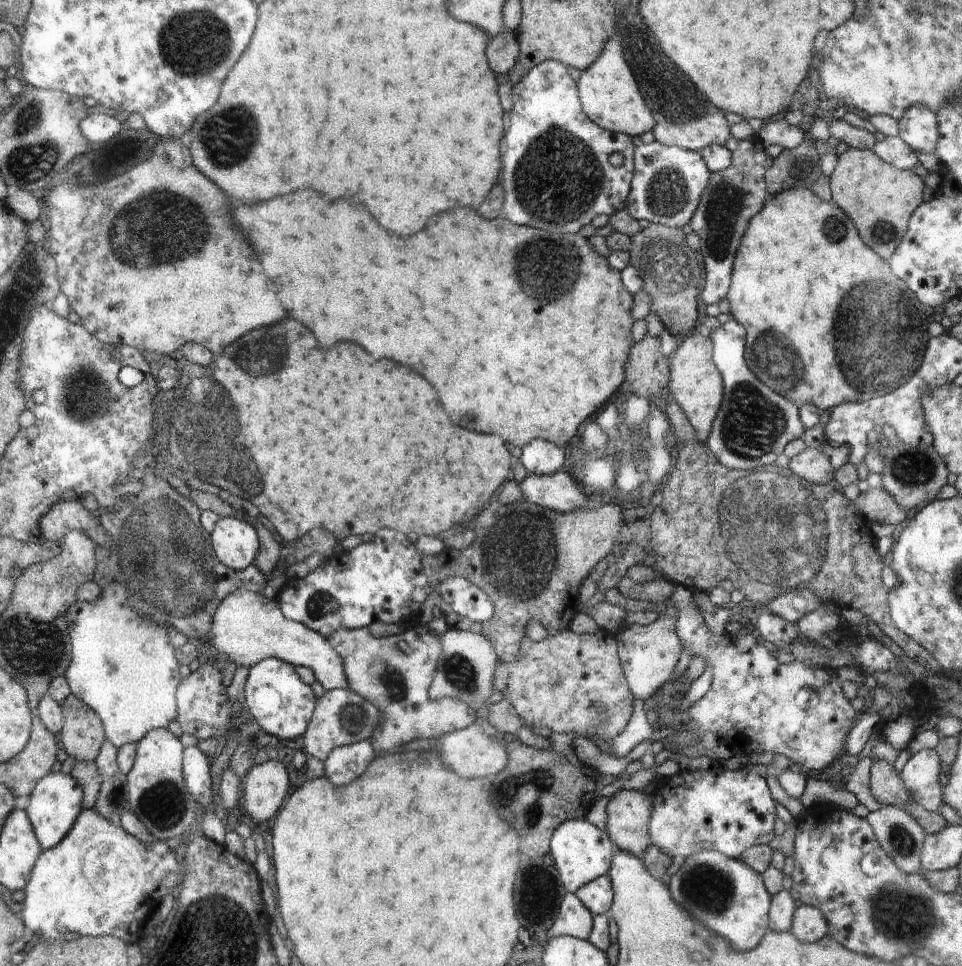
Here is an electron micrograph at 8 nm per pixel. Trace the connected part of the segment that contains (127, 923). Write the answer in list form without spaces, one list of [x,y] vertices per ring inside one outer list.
[[[84,809],[70,834],[40,854],[25,888],[22,920],[47,940],[62,938],[64,932],[78,932],[91,937],[117,936],[132,944],[132,928],[136,924],[140,928],[144,912],[148,916],[156,910],[162,898],[160,890],[164,888],[166,896],[184,875],[166,842],[162,846],[156,839],[145,845],[118,821]]]

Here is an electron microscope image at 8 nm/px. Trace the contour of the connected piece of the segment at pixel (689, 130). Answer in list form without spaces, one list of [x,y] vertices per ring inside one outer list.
[[[721,110],[682,124],[656,124],[656,141],[691,151],[700,152],[704,147],[712,145],[724,146],[730,137],[730,123],[722,116]]]

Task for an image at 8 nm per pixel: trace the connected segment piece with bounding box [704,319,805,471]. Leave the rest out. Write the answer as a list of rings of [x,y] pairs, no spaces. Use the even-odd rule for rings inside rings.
[[[730,319],[716,329],[704,331],[714,344],[714,363],[723,380],[719,414],[705,443],[726,468],[759,470],[772,464],[788,443],[803,438],[805,430],[799,417],[799,407],[778,396],[748,368],[744,358],[746,333],[741,324]]]

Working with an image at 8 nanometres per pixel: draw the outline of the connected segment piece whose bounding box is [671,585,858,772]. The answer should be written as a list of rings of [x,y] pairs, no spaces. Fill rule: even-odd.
[[[677,585],[671,596],[672,606],[678,609],[675,631],[680,637],[683,649],[690,650],[692,658],[701,655],[706,664],[707,660],[712,662],[712,682],[709,690],[686,710],[697,724],[699,733],[719,732],[721,742],[744,757],[753,752],[784,754],[802,770],[810,768],[816,772],[824,771],[832,766],[835,760],[840,760],[846,751],[846,737],[855,726],[858,712],[851,701],[844,697],[838,676],[829,669],[811,668],[798,660],[792,664],[780,664],[752,630],[747,630],[734,644],[729,642],[729,636],[712,634],[702,618],[701,608],[693,599],[692,590],[682,585]]]

